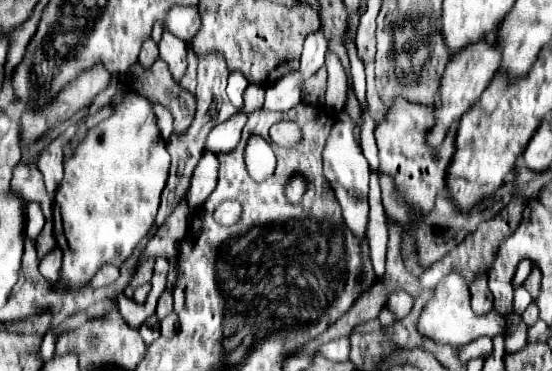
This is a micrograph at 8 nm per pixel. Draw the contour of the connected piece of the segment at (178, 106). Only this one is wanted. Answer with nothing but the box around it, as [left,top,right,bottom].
[129,59,195,133]

